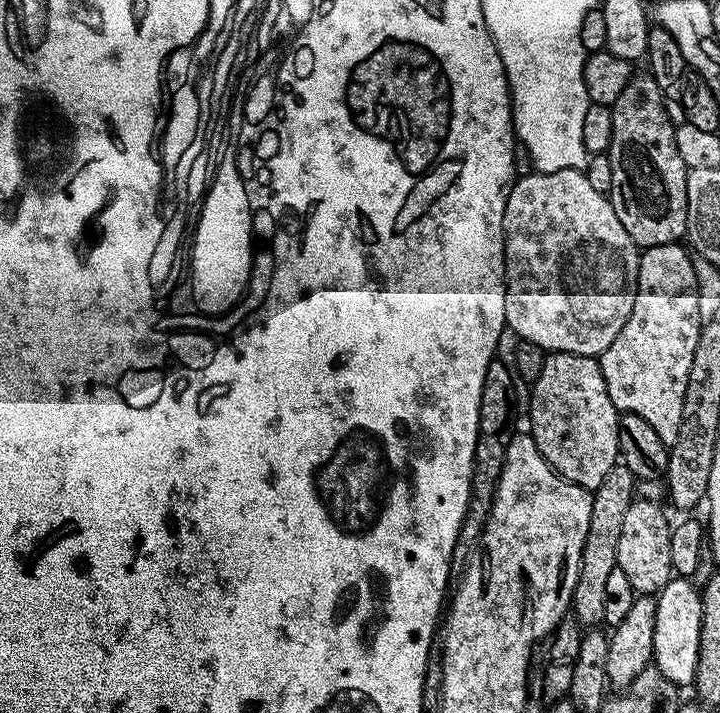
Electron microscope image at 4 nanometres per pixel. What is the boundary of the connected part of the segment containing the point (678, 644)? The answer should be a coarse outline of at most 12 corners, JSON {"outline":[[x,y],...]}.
{"outline":[[673,578],[656,596],[652,664],[695,685],[702,592]]}

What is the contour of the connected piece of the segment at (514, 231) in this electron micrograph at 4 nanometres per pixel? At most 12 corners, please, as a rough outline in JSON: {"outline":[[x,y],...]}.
{"outline":[[579,168],[515,181],[505,325],[545,353],[618,338],[641,249]]}

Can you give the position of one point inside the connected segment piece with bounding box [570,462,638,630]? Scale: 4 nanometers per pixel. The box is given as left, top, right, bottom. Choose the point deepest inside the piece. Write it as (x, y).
(610, 501)

